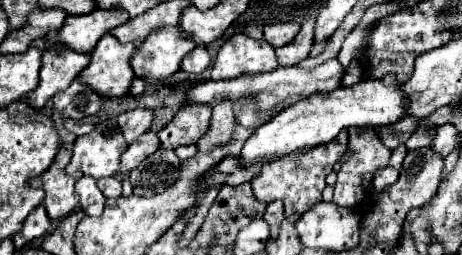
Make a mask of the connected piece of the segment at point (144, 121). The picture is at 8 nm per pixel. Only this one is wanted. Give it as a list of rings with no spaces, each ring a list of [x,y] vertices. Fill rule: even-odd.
[[[128,110],[124,114],[118,116],[118,126],[126,138],[126,142],[134,142],[140,134],[148,132],[150,124],[152,124],[152,110]]]

